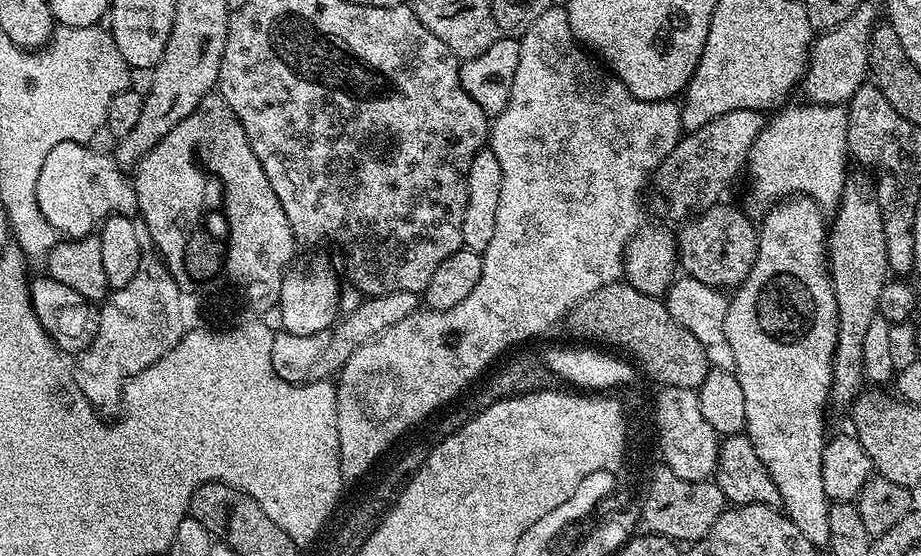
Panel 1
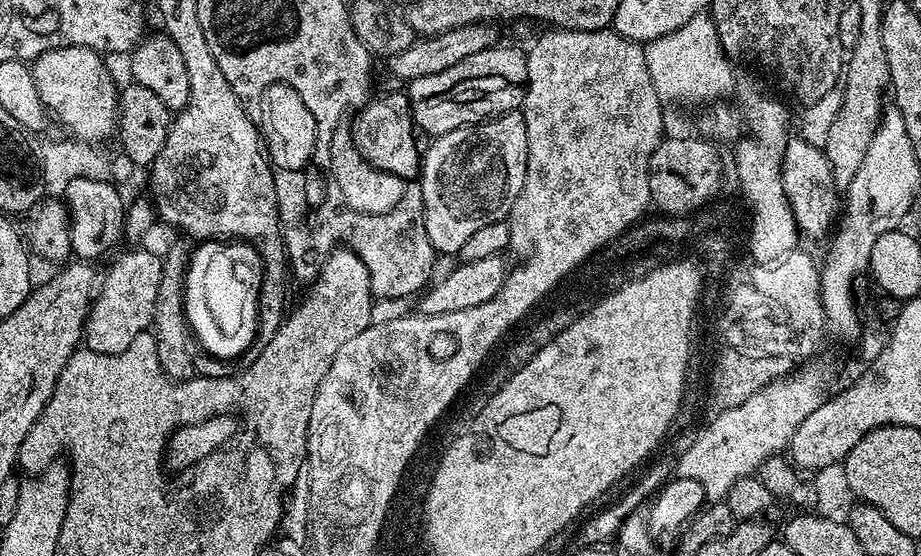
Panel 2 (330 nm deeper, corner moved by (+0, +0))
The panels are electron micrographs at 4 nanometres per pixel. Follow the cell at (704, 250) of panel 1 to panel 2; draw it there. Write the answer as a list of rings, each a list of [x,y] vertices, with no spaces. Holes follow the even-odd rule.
[[[687,136],[686,138],[667,138],[660,141],[650,158],[650,194],[652,204],[660,207],[665,217],[677,217],[694,214],[709,205],[718,195],[722,180],[722,162],[716,150],[717,145],[700,136]]]

